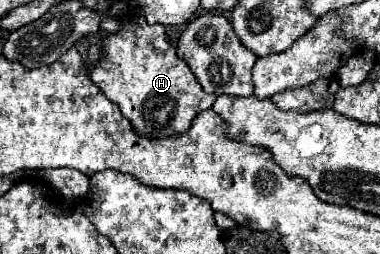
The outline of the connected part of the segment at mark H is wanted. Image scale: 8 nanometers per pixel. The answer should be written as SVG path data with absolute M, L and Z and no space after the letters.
M121 16L119 20L121 30L99 40L101 56L89 64L89 78L121 108L139 134L167 138L185 132L199 112L213 106L217 96L203 92L187 62L175 54L165 26L147 24L143 16Z

